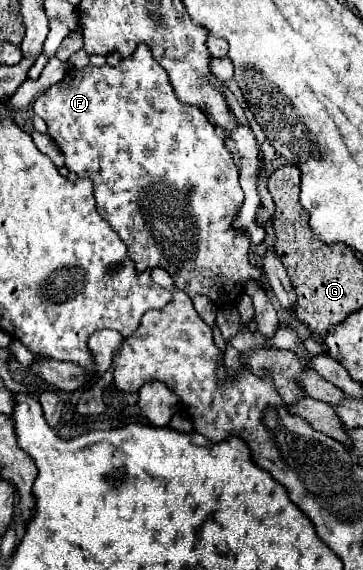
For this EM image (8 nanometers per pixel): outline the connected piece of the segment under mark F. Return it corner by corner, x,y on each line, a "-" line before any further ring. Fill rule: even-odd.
138,45
136,51
126,57
120,59
120,63
116,67
110,65
102,65
102,67
94,67
94,65
86,65
84,69
70,69
66,73
66,77
56,83
54,87
50,87
48,91
44,91
32,105
34,113
40,115
46,125
48,125
48,135
56,141
58,149
64,153
66,163
64,167
72,173
76,173
78,177
86,177
94,183
94,197
96,197
96,209
100,215
104,215
104,219
112,225
112,229
120,235
120,239
126,243
128,247
128,255
136,265
136,271
146,271
146,269
154,269
154,267
162,267
168,271
168,275
174,279
174,287
184,291
190,299
194,299
194,295
206,295
216,307
228,307
234,305
238,295
244,293
244,287
248,281
254,283
264,283
264,269
262,267
252,267
248,261
248,249
250,249
250,241
246,235
240,235
232,229
232,219
238,215
240,205
244,201
240,183
238,183
238,169
236,163
230,157
230,151
224,145
224,137
218,133
218,129
214,131
214,125
208,121
206,113
200,107
194,105
184,105
182,101
178,101
164,69
156,63
156,59
152,57
150,49
146,45

